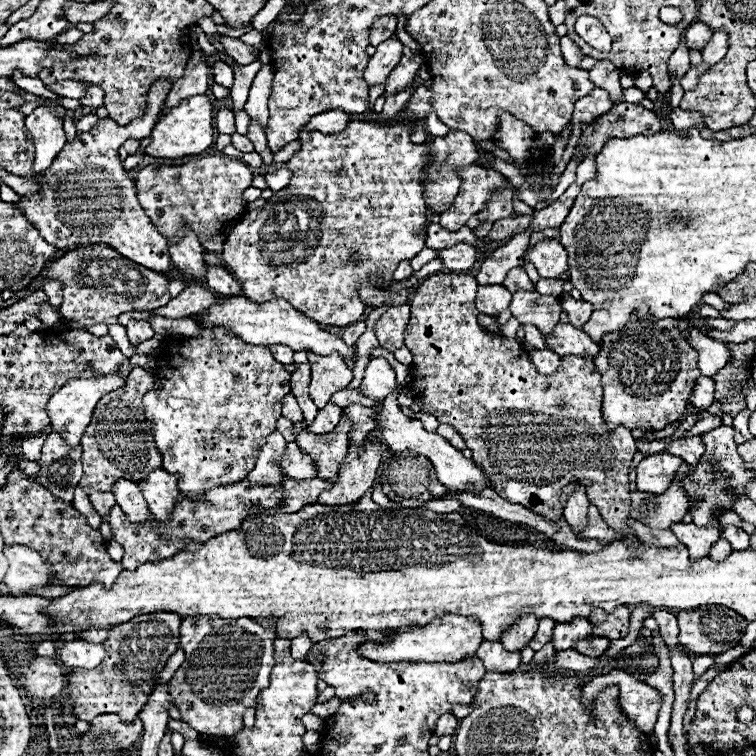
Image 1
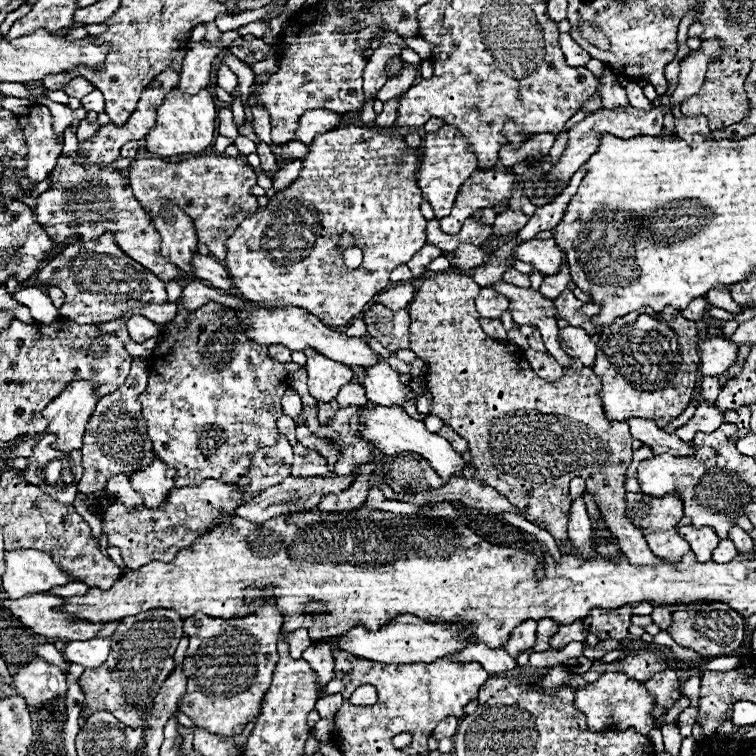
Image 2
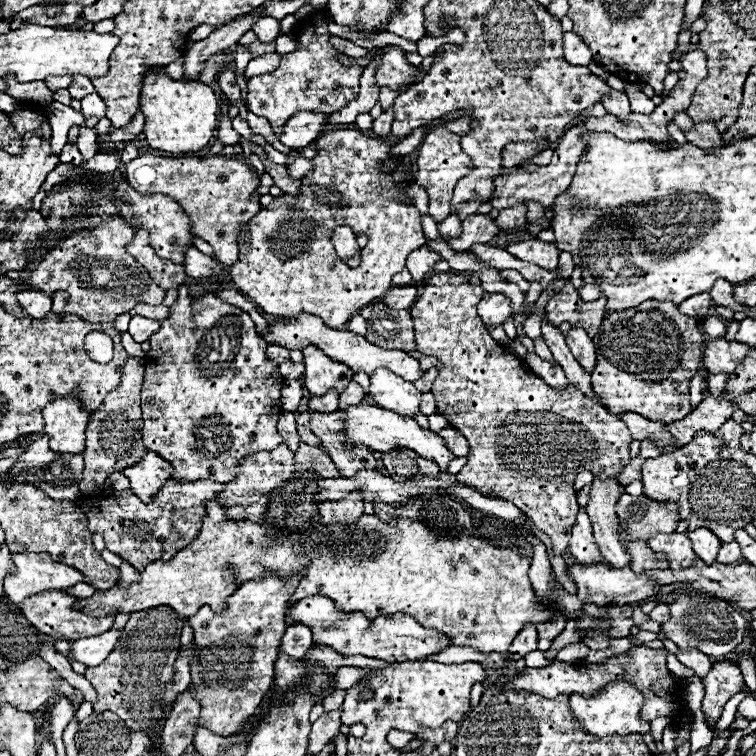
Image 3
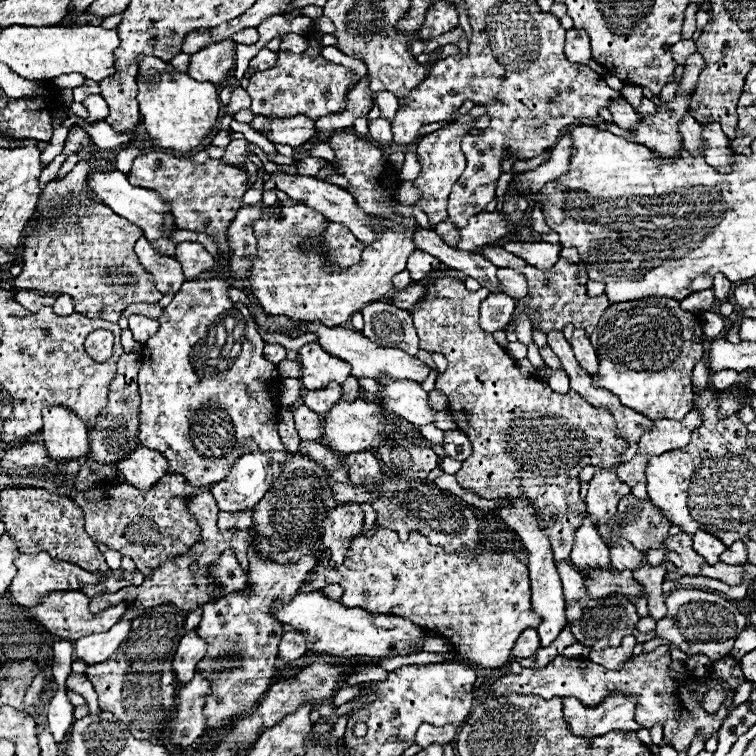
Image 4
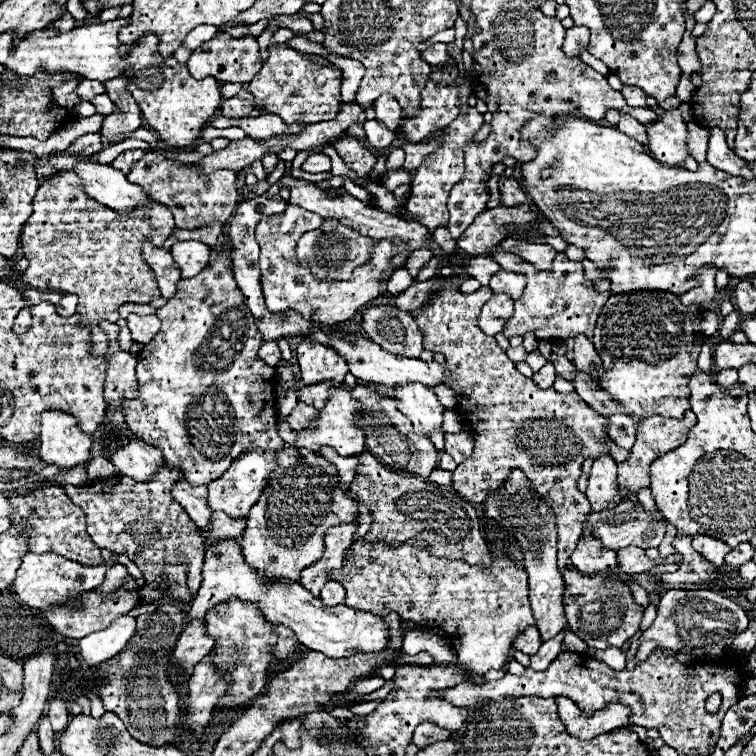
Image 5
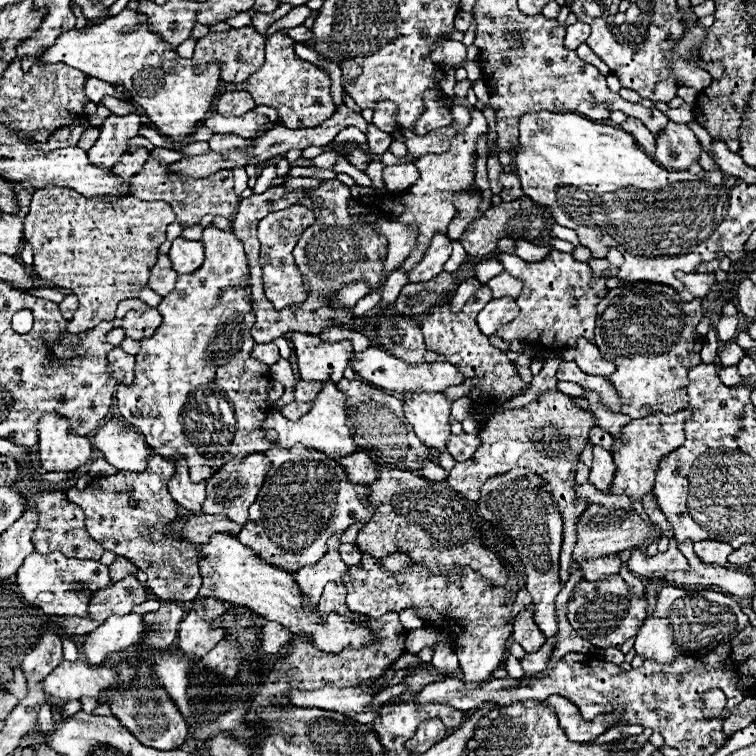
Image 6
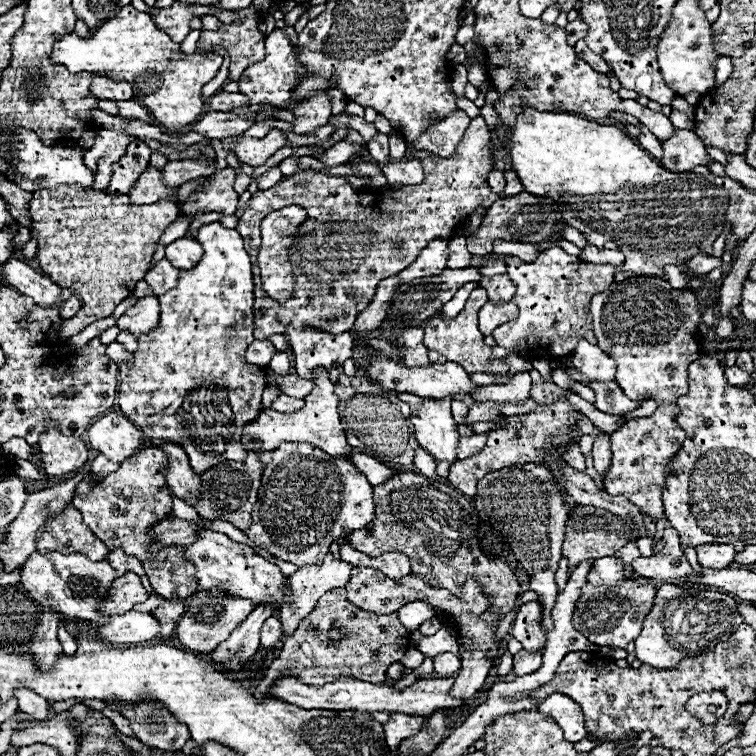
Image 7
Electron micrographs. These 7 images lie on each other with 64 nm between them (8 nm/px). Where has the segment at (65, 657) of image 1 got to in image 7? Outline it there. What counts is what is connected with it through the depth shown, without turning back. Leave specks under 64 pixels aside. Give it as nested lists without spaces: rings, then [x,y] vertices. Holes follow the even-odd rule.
[[[126,612],[122,616],[110,616],[110,622],[96,630],[96,636],[110,646],[124,646],[124,644],[142,644],[150,640],[160,626],[156,618],[148,612]]]

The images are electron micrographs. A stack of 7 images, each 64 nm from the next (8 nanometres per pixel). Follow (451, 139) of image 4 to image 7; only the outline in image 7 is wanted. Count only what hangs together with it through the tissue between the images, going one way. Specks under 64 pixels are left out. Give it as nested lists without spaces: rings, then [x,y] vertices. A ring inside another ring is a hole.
[[[472,118],[454,156],[428,156],[420,160],[424,180],[418,186],[390,188],[388,192],[372,190],[372,194],[352,188],[344,176],[302,172],[290,180],[278,182],[266,192],[256,192],[248,200],[248,208],[242,212],[236,226],[238,234],[244,238],[244,248],[252,258],[254,338],[268,340],[272,334],[284,334],[288,326],[318,328],[332,334],[350,332],[358,316],[358,298],[372,298],[378,282],[408,268],[430,240],[450,240],[454,228],[460,222],[466,222],[480,204],[484,204],[484,208],[494,204],[498,194],[484,186],[488,172],[492,170],[488,142],[490,132],[484,118]],[[290,204],[298,204],[308,210],[308,220],[298,228],[290,248],[290,258],[296,266],[296,298],[290,298],[284,304],[274,304],[262,288],[256,266],[261,245],[260,222],[268,212]],[[398,242],[402,252],[394,250],[394,244]],[[332,282],[336,282],[334,290]],[[346,290],[354,292],[352,300],[346,296]]]

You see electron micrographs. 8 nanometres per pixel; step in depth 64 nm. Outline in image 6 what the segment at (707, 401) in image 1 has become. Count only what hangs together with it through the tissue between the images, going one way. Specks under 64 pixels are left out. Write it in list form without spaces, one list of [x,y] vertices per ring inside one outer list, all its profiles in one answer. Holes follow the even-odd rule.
[[[722,368],[718,374],[720,374],[720,380],[722,380],[724,384],[728,384],[728,386],[738,386],[738,384],[744,382],[744,380],[740,378],[740,374],[736,372],[736,368]]]

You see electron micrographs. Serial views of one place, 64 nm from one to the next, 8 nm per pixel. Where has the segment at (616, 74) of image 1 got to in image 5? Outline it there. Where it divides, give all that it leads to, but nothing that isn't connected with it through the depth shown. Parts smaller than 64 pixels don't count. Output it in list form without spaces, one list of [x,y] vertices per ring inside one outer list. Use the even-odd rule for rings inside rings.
[[[620,110],[618,114],[620,114],[620,120],[618,120],[616,128],[618,128],[620,132],[624,132],[624,134],[636,138],[636,140],[640,140],[640,142],[646,146],[646,144],[648,144],[648,138],[646,138],[646,128],[644,128],[644,124],[640,124],[636,118],[632,118],[630,114],[626,114],[626,112],[622,112],[622,110]]]

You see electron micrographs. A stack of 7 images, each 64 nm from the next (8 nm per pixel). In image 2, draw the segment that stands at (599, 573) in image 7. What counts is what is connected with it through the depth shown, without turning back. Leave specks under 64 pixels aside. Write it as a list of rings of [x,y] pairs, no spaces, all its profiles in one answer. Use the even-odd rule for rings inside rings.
[[[578,496],[572,500],[572,510],[568,514],[568,536],[570,536],[574,552],[582,558],[596,556],[596,552],[592,550],[590,534],[592,534],[592,522],[588,518],[582,496]]]

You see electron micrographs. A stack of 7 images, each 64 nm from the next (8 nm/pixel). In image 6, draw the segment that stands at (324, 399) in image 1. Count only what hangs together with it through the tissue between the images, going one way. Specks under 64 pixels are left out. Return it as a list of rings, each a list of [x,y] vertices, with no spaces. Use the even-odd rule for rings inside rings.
[[[292,332],[292,342],[294,342],[294,352],[296,352],[296,360],[298,360],[298,368],[300,368],[300,378],[306,382],[326,382],[332,380],[334,384],[342,380],[342,374],[348,366],[348,356],[352,356],[352,346],[348,340],[336,342],[336,344],[328,344],[322,342],[318,336],[314,334],[300,334],[300,332]]]

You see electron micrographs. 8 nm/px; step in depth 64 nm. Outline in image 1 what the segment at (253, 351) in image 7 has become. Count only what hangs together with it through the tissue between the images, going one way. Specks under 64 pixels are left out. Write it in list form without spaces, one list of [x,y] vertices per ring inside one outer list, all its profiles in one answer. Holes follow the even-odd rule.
[[[276,344],[276,346],[270,348],[270,352],[274,354],[274,358],[278,362],[282,362],[282,364],[294,364],[294,350],[292,348],[284,348],[284,346]]]

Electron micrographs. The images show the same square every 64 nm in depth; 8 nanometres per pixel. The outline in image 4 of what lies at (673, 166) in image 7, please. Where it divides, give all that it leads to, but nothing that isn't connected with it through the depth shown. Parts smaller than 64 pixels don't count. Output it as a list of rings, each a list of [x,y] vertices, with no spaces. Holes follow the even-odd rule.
[[[694,52],[692,56],[688,56],[688,60],[686,60],[686,64],[684,64],[684,74],[682,74],[680,84],[678,84],[678,88],[676,88],[674,100],[666,102],[664,106],[658,106],[658,108],[656,108],[656,114],[640,116],[640,118],[638,118],[638,124],[634,126],[632,132],[622,130],[620,126],[616,126],[616,124],[610,122],[610,120],[602,120],[600,124],[596,124],[596,128],[606,128],[608,132],[612,132],[612,134],[616,134],[616,136],[622,136],[622,138],[626,138],[626,140],[632,140],[632,142],[638,142],[638,144],[648,144],[648,148],[652,148],[654,152],[660,152],[662,156],[680,156],[680,150],[682,150],[682,148],[680,148],[678,122],[680,122],[680,118],[686,114],[686,110],[688,110],[690,96],[692,96],[692,92],[694,92],[694,88],[696,88],[696,82],[698,82],[698,76],[700,76],[702,68],[704,68],[704,58],[702,58],[698,52]]]

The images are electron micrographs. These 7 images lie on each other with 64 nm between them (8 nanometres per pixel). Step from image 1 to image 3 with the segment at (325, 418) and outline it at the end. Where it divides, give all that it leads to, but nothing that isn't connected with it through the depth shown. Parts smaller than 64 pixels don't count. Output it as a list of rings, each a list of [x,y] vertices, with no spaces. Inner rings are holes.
[[[330,390],[330,392],[324,394],[324,396],[310,396],[308,406],[310,406],[312,410],[316,410],[316,412],[322,412],[322,414],[336,412],[336,410],[338,410],[338,392]]]

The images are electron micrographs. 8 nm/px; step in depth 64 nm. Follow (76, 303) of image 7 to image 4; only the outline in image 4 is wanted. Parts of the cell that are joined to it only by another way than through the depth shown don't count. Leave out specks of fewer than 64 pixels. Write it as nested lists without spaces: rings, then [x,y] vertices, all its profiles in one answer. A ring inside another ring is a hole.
[[[58,294],[52,308],[54,308],[54,312],[60,314],[60,316],[70,316],[74,304],[72,304],[72,298],[70,298],[68,294]]]

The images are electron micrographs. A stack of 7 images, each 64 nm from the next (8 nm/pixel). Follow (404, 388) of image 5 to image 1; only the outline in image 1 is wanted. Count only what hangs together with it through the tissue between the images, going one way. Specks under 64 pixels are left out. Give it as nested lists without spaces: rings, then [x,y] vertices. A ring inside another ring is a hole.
[[[372,356],[370,362],[366,364],[360,392],[364,396],[370,396],[372,400],[384,400],[394,388],[396,388],[396,374],[388,366],[386,358]]]

